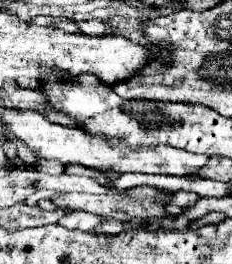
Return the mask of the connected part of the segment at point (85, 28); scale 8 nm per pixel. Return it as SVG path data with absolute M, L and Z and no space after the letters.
M90 19L76 22L80 32L90 36L105 36L112 33L112 29L102 19Z

